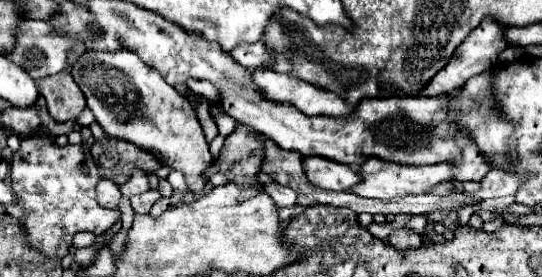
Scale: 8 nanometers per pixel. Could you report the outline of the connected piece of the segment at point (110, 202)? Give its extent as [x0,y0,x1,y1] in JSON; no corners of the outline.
[97,179,121,209]

